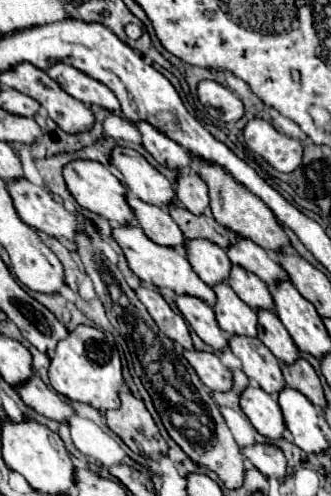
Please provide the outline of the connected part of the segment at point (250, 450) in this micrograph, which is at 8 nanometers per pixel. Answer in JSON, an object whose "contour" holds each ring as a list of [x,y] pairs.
{"contour":[[[255,443],[255,445],[249,445],[249,447],[243,447],[243,455],[263,475],[277,477],[277,479],[285,477],[287,459],[285,459],[285,455],[283,455],[283,451],[279,447],[267,445],[267,443]]]}

